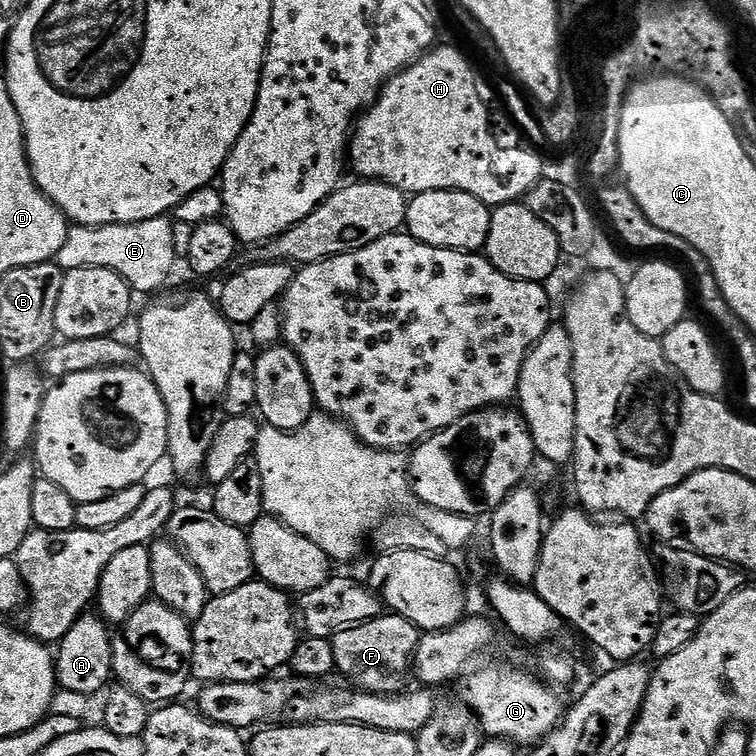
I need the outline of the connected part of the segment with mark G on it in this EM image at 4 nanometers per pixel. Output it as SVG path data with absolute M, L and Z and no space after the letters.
M492 664L489 668L479 668L463 681L464 689L461 690L459 699L463 707L475 716L485 737L507 740L513 746L535 746L547 740L560 727L566 703L556 693L559 691L555 687L549 686L535 675L532 677L520 668L511 668L508 664Z

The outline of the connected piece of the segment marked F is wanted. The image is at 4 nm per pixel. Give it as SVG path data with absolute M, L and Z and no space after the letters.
M381 614L367 620L364 624L354 624L350 628L344 628L332 637L334 646L334 662L336 672L339 675L349 676L353 680L355 687L362 692L374 692L377 696L389 694L399 694L405 691L407 680L410 680L412 671L412 659L416 653L416 647L421 638L421 631L414 627L406 618L395 614Z

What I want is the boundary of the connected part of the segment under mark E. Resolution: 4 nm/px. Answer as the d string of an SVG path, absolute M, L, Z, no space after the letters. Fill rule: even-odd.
M168 216L150 218L133 224L107 224L91 228L85 224L69 227L66 242L58 250L55 263L65 272L83 268L114 270L132 287L133 293L156 292L176 268L176 232ZM173 228L173 229L172 229Z

